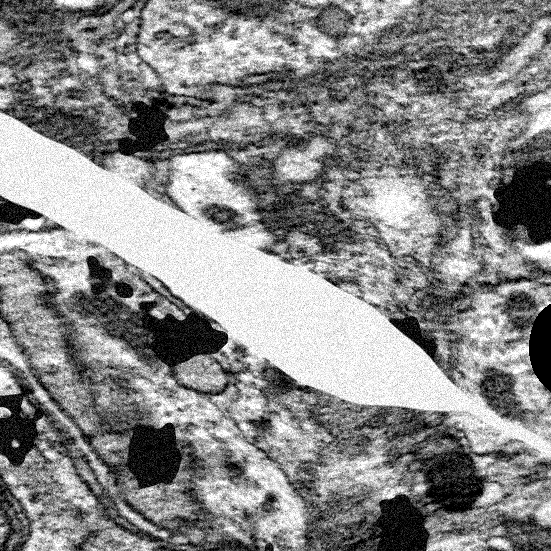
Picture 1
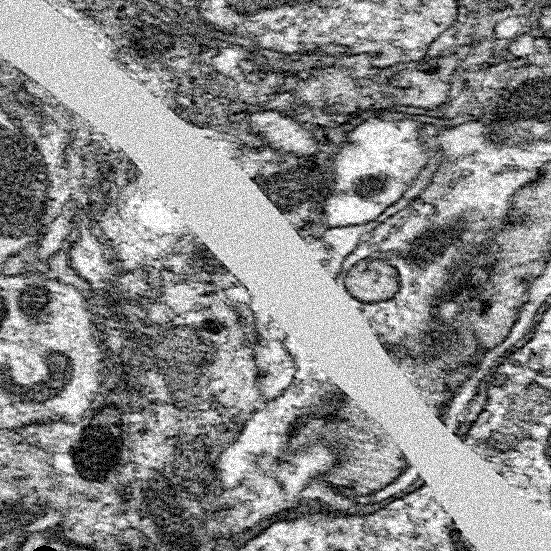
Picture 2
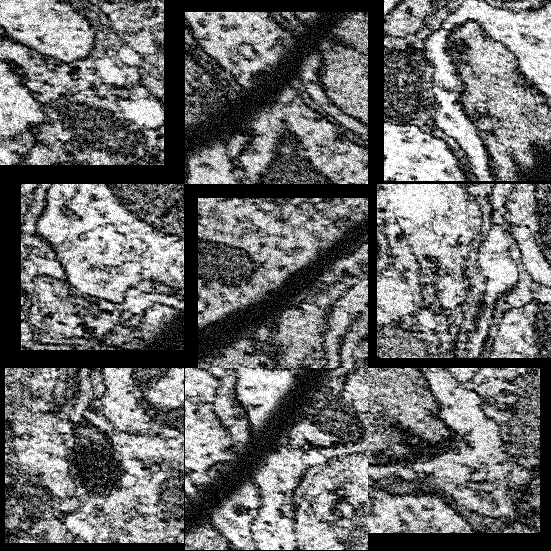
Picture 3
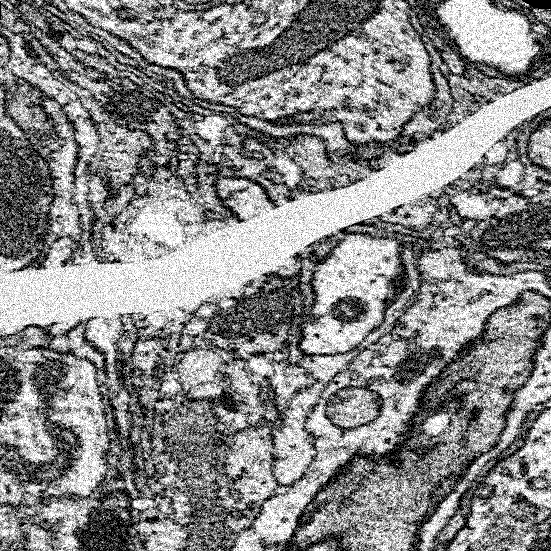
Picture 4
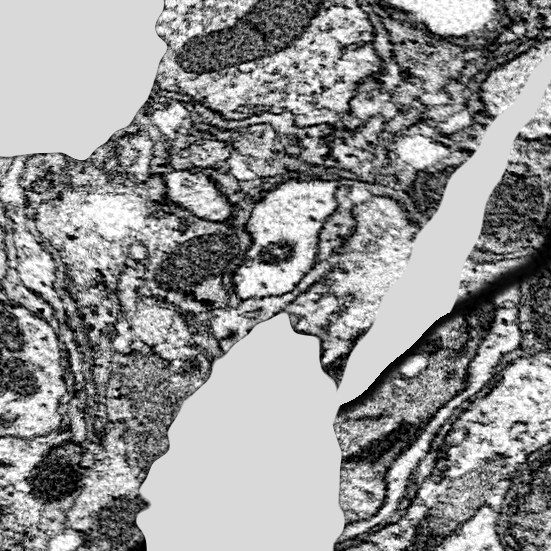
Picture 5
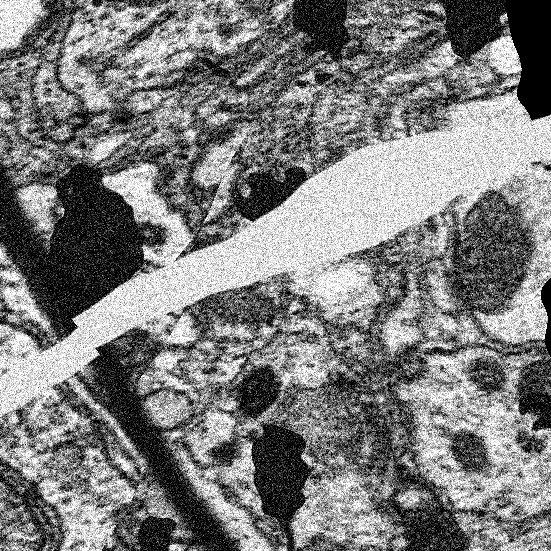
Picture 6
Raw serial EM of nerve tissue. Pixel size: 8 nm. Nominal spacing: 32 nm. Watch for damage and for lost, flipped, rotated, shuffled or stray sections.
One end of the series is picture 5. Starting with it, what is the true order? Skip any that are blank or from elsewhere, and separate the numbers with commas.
5, 3, 4, 2, 1, 6

